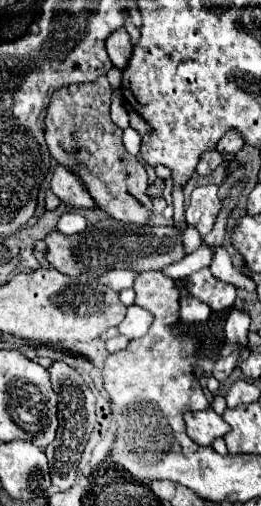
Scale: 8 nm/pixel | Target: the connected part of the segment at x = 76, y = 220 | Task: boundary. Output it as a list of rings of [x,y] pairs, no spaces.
[[[63,213],[59,217],[59,223],[57,223],[57,231],[63,233],[63,235],[81,233],[85,227],[87,227],[85,219],[81,215],[77,215],[77,213]]]

